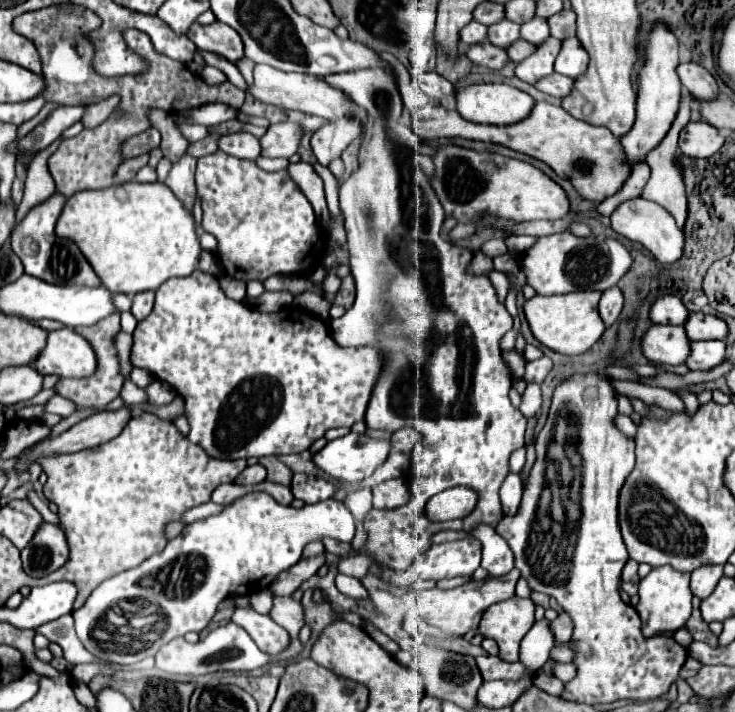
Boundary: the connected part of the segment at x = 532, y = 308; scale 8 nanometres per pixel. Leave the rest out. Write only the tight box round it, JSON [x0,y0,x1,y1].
[523,290,605,354]

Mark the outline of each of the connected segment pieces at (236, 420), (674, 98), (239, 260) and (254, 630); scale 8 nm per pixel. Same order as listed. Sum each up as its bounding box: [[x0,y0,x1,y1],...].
[[131,270,383,460],[619,24,681,168],[197,150,323,280],[231,608,289,656]]

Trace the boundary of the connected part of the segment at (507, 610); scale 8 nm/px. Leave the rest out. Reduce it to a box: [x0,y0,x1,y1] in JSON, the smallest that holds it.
[479,596,535,662]

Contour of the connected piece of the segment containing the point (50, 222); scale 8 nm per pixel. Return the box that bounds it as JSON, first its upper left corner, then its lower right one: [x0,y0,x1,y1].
[11,194,101,286]

